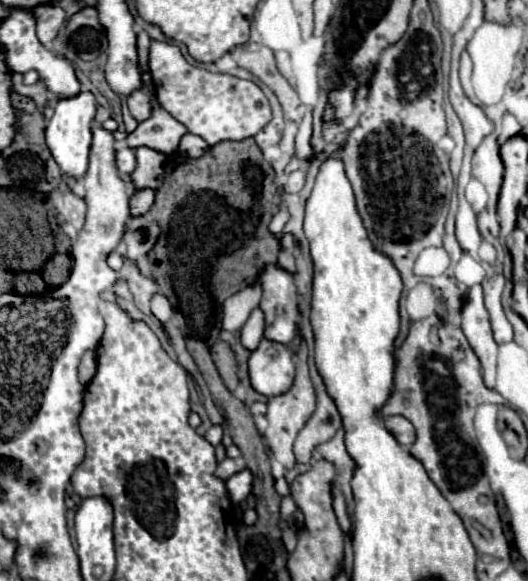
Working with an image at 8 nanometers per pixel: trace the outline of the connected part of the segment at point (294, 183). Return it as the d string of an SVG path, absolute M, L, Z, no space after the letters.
M298 170L298 172L292 172L288 176L288 182L286 182L286 192L298 192L302 186L304 186L304 180L306 180L306 172Z

